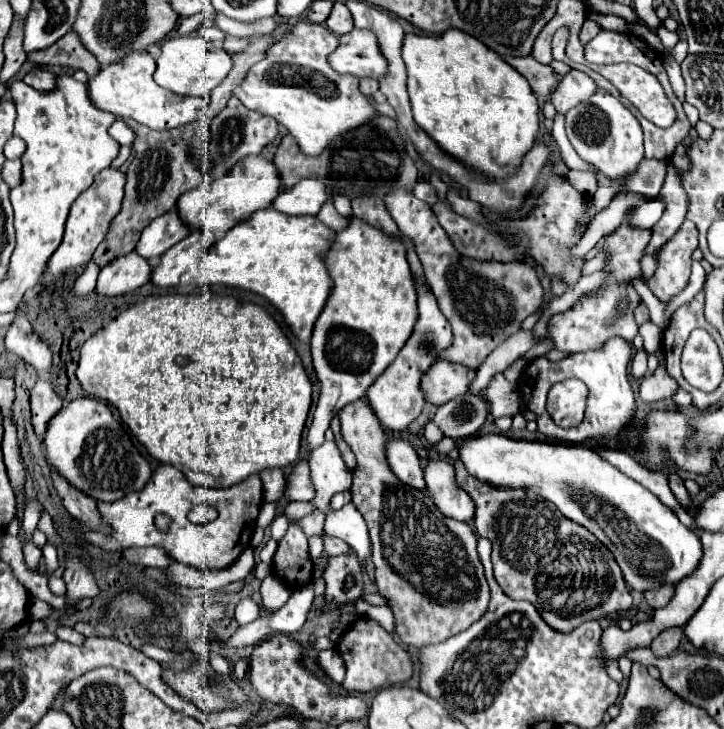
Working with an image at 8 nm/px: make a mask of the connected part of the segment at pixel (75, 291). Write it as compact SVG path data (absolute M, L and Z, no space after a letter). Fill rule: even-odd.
M88 263L88 265L86 265L84 275L80 275L80 279L76 279L76 283L74 283L74 287L72 287L72 295L74 295L76 299L86 297L88 293L94 291L98 271L100 271L100 267L98 267L96 263Z

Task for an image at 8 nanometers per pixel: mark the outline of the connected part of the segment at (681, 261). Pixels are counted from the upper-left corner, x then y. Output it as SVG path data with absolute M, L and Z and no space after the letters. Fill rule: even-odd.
M684 221L676 235L658 251L658 269L648 281L648 287L662 303L668 303L672 297L686 289L690 279L692 251L696 247L698 229L692 221Z

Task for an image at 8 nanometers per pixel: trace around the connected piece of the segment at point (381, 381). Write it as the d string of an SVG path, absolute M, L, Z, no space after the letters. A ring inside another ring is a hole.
M416 283L418 289L418 323L414 327L414 333L406 341L406 345L400 349L398 357L384 369L384 373L368 387L366 399L368 405L372 405L372 411L380 419L380 425L388 431L404 431L424 409L426 401L420 391L420 377L422 373L438 359L440 351L450 347L452 343L452 329L448 319L438 309L436 297L426 291L422 285Z

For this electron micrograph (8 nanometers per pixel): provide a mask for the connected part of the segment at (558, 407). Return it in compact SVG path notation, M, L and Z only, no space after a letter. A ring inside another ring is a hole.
M566 379L550 387L546 409L556 425L576 427L584 419L588 389L578 379Z

